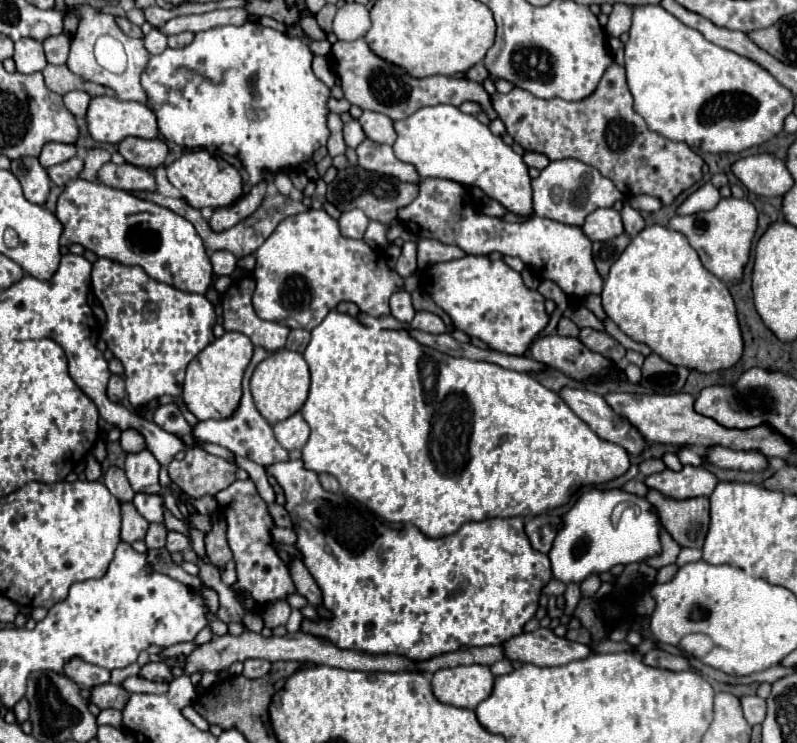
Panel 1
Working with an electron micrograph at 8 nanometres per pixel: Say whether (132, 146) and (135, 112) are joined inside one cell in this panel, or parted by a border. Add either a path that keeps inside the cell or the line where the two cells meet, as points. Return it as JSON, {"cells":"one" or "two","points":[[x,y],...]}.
{"cells":"two","points":[[115,146],[118,145],[121,141],[123,141],[123,139],[126,139],[128,136],[140,137],[143,139],[154,139],[160,137]]}

